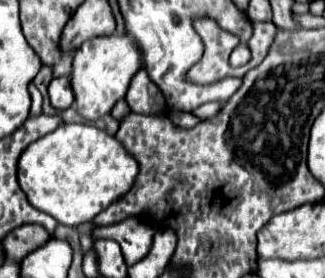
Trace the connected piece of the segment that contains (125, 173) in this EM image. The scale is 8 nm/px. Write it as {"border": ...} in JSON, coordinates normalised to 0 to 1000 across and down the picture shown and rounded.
{"border":[[[185,446],[166,475],[142,482],[129,504],[98,511],[55,576],[55,662],[80,698],[86,727],[154,770],[178,806],[240,813],[258,799],[283,799],[338,727],[363,719],[388,683],[400,683],[412,640],[425,626],[418,576],[363,518],[357,496],[302,468],[277,446]]]}

